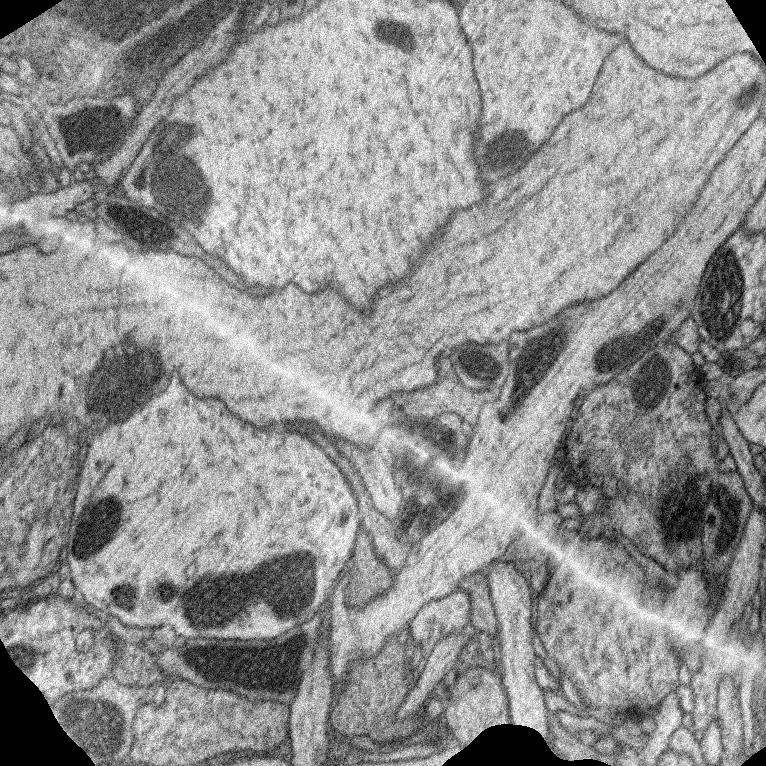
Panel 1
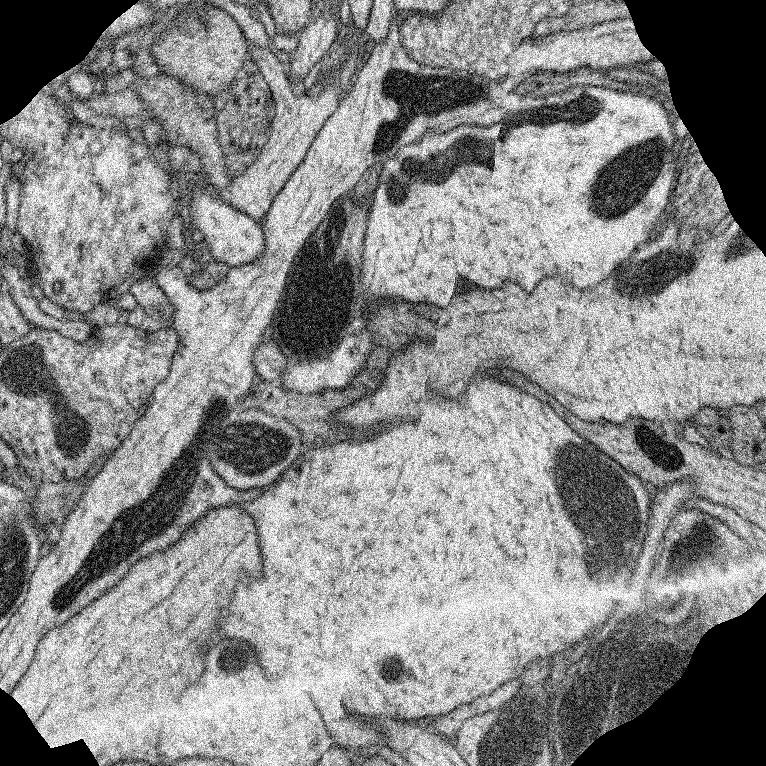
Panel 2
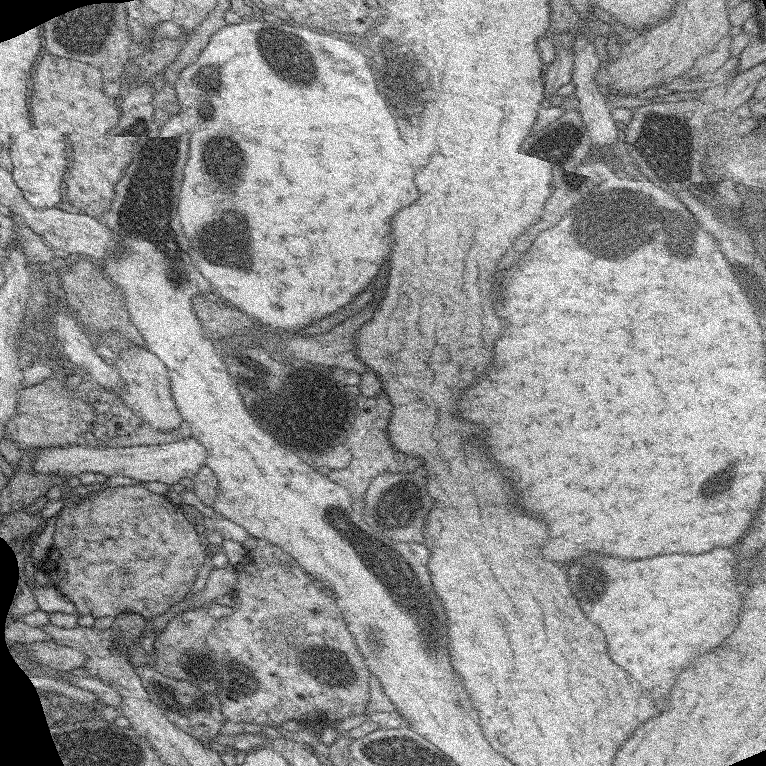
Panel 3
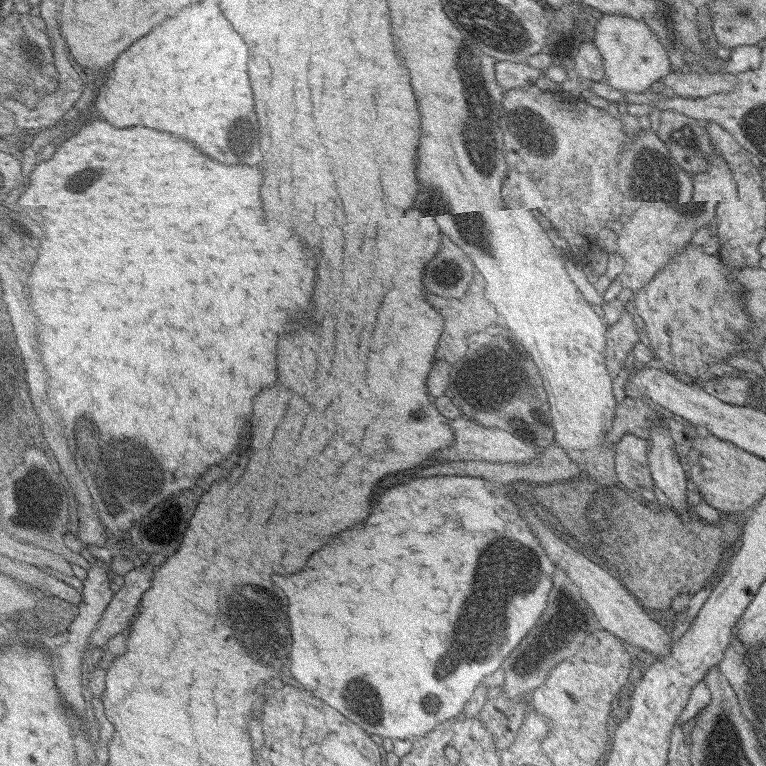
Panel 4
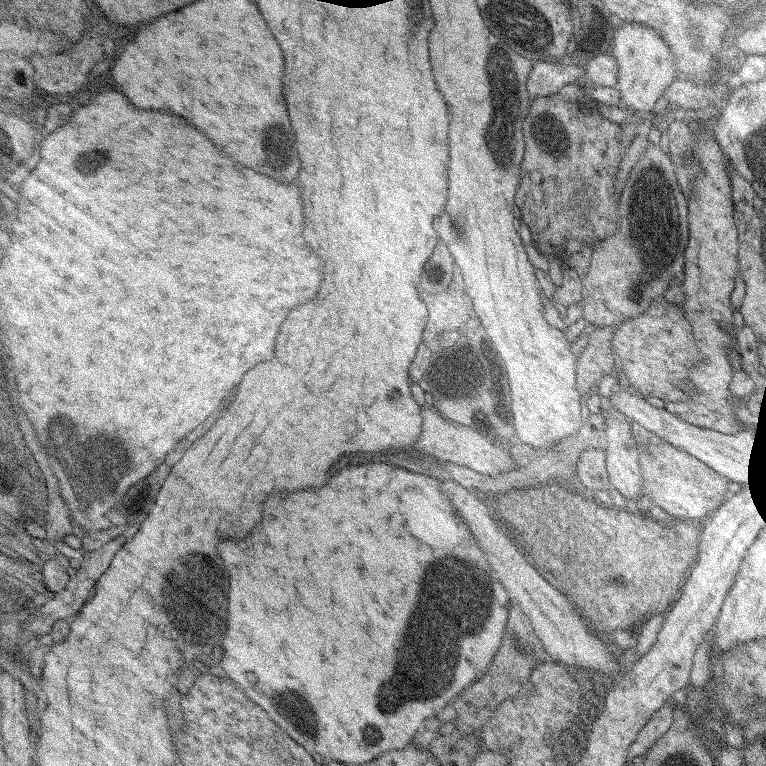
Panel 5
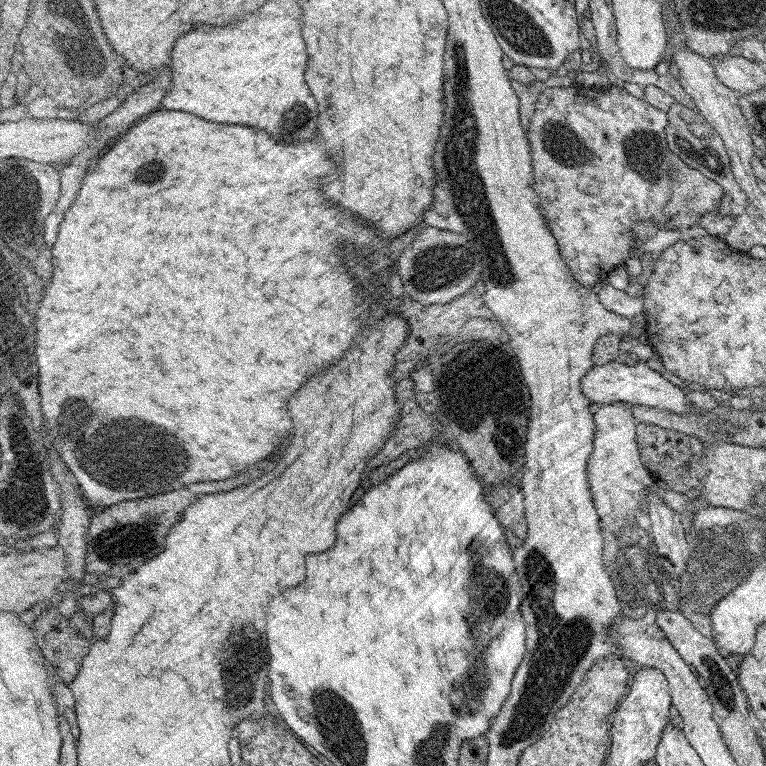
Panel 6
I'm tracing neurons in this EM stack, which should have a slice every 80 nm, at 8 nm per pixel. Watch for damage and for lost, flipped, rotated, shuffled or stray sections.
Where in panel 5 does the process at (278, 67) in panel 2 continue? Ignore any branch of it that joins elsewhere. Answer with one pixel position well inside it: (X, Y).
(592, 471)

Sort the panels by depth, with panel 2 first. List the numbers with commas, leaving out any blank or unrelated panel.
2, 6, 3, 1, 4, 5

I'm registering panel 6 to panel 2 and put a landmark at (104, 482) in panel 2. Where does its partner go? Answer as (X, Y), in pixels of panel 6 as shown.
(518, 141)

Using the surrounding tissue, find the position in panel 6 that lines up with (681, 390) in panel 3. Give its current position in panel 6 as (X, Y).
(125, 282)

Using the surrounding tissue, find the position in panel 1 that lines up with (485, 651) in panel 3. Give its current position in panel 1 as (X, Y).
(598, 254)

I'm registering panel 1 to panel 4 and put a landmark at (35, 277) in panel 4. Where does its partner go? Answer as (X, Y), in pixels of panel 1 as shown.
(254, 26)

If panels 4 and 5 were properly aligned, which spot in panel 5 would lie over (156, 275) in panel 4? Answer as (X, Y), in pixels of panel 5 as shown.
(151, 276)

